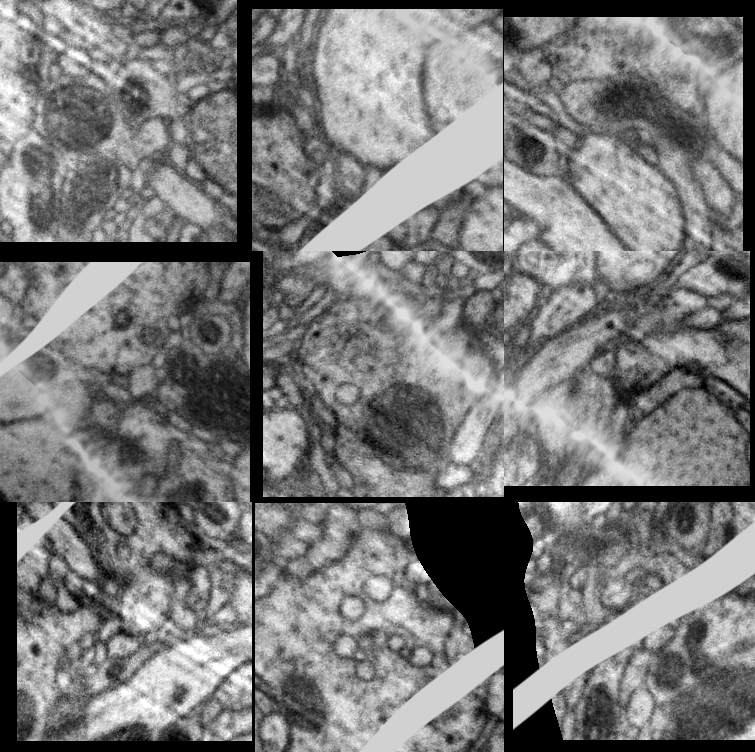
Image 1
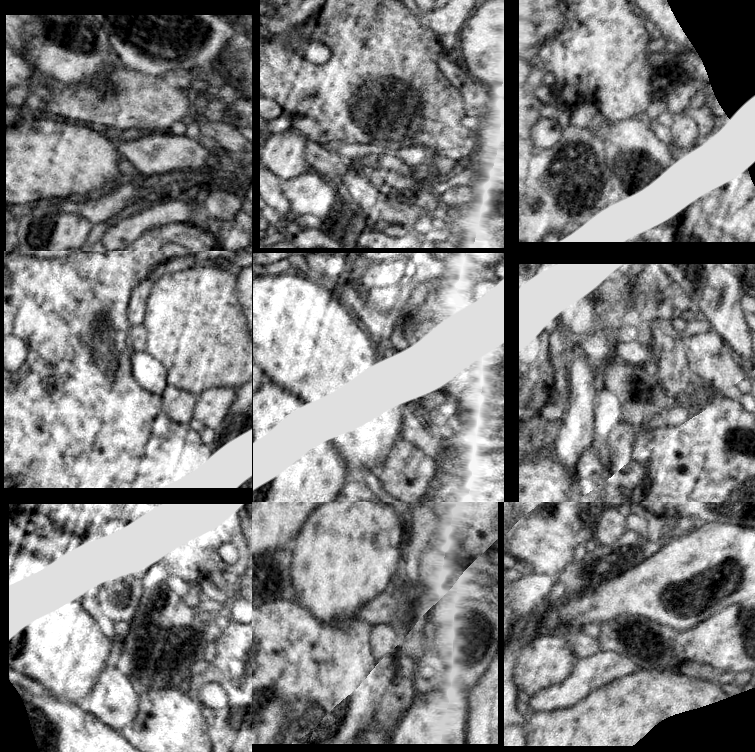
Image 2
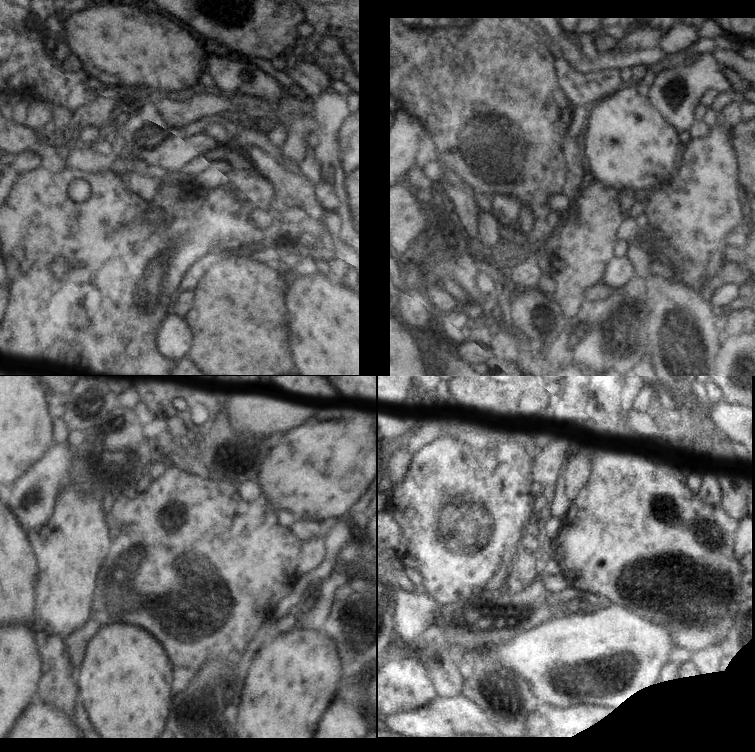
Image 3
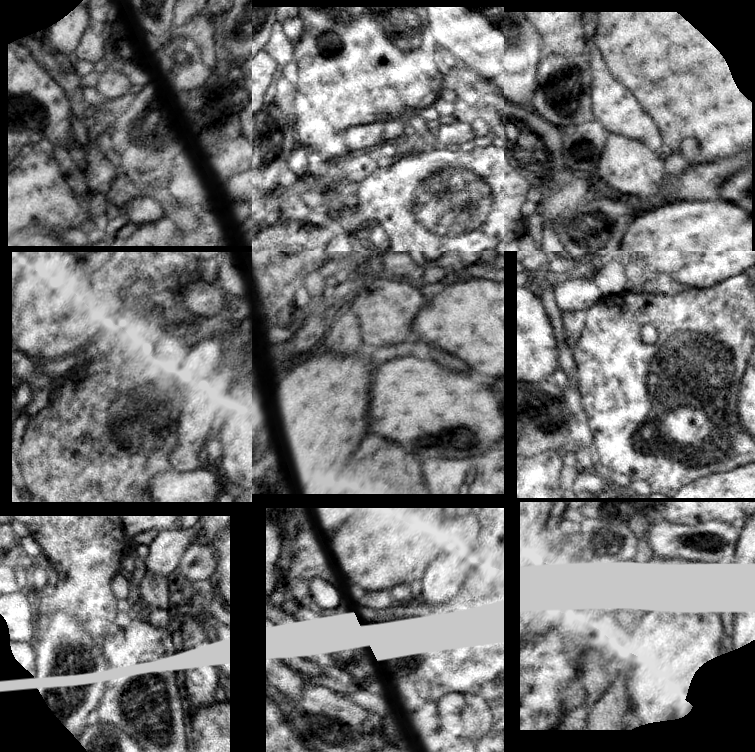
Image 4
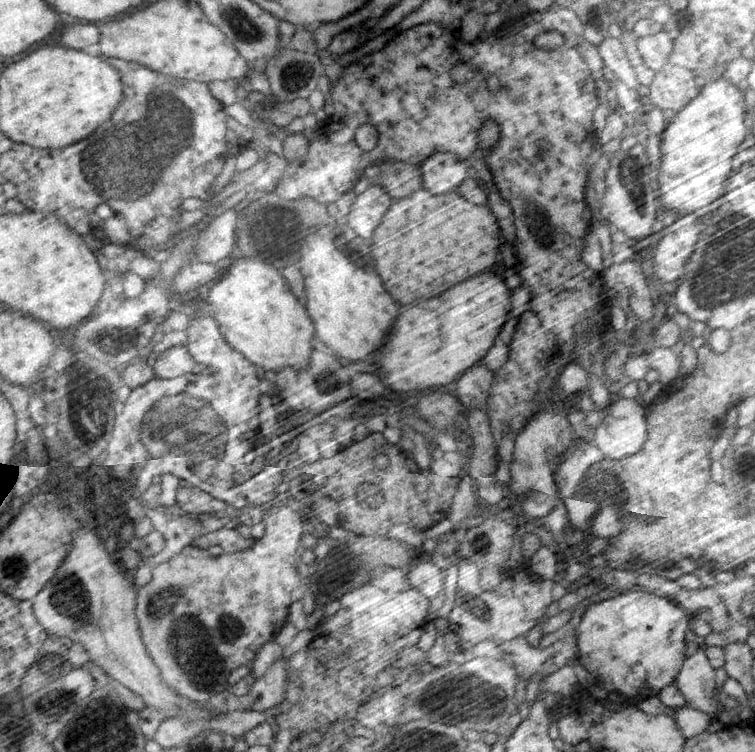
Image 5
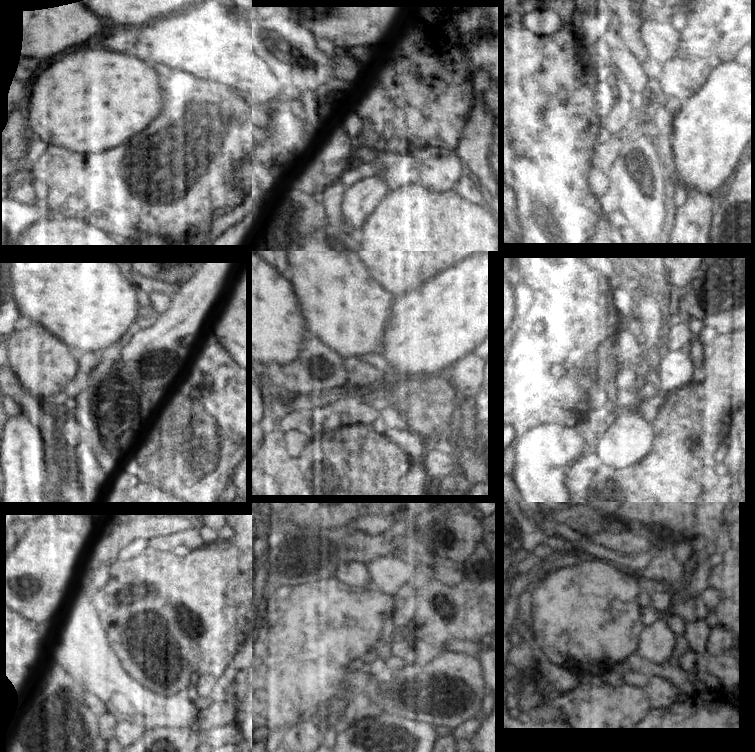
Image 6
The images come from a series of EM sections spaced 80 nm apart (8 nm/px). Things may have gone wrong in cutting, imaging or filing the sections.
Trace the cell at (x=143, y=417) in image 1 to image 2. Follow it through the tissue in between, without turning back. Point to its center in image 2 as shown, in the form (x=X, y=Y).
(x=298, y=693)

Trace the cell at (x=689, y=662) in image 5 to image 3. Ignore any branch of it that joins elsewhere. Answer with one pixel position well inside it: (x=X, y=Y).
(x=677, y=91)

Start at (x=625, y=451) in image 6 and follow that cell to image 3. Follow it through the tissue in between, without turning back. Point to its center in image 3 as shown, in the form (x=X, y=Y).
(x=394, y=152)

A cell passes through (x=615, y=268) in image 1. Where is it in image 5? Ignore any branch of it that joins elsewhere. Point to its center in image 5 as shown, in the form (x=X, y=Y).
(x=698, y=146)

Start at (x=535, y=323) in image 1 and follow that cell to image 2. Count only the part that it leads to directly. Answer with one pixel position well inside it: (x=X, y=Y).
(x=157, y=153)

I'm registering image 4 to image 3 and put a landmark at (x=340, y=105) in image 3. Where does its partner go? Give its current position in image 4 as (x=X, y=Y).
(x=160, y=544)

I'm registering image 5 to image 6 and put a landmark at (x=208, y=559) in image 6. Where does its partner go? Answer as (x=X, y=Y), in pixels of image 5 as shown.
(x=242, y=558)

